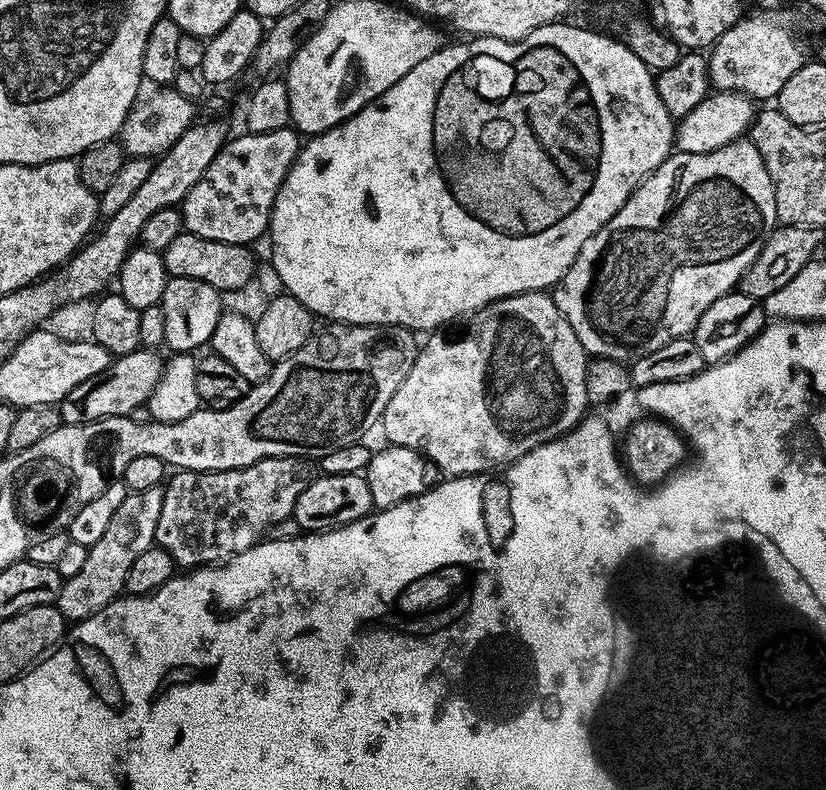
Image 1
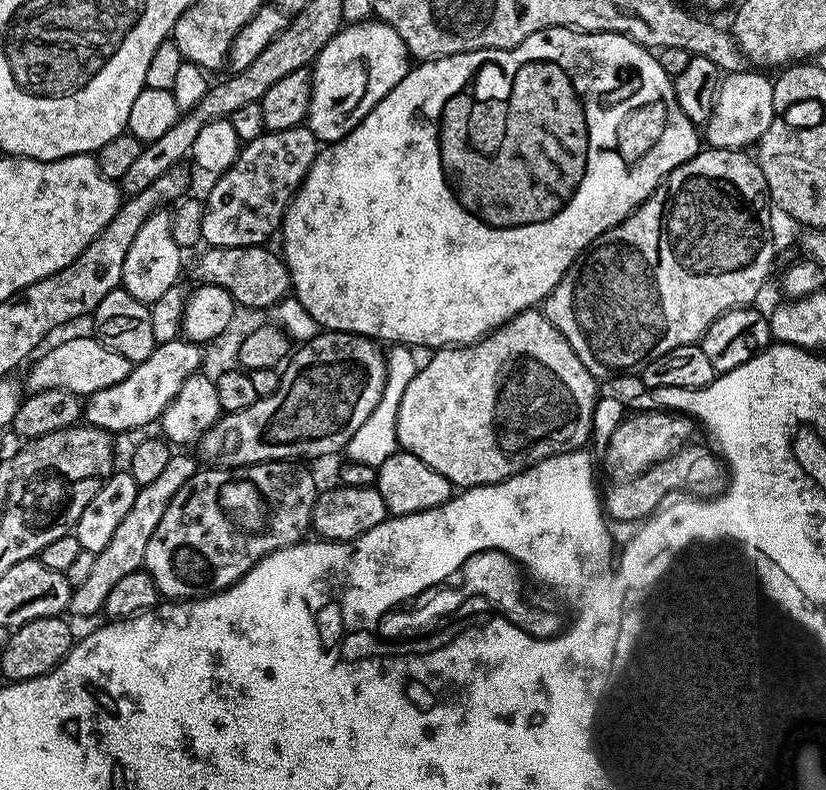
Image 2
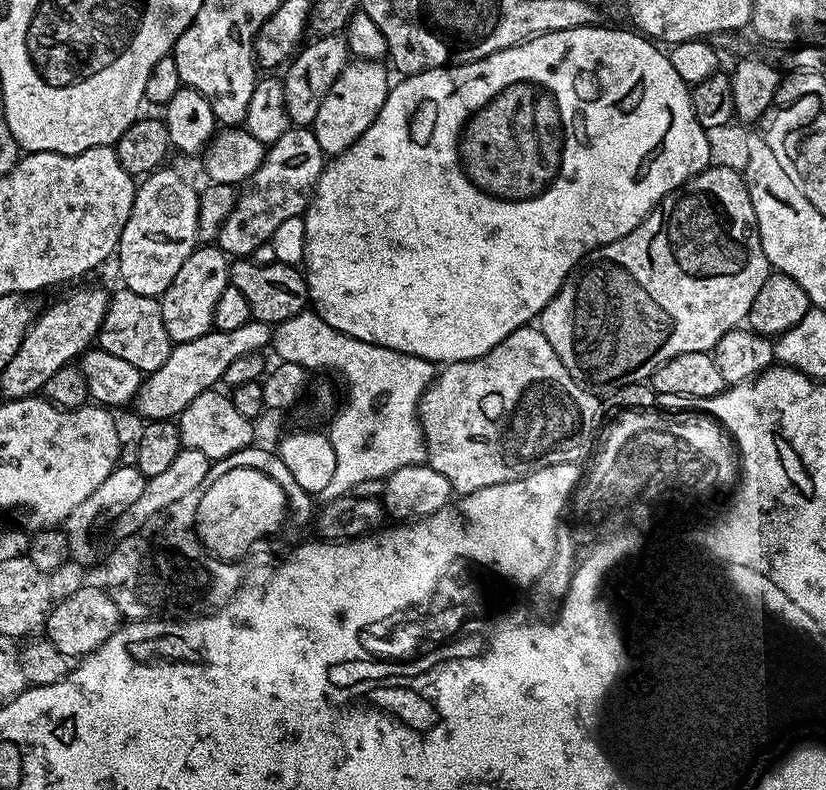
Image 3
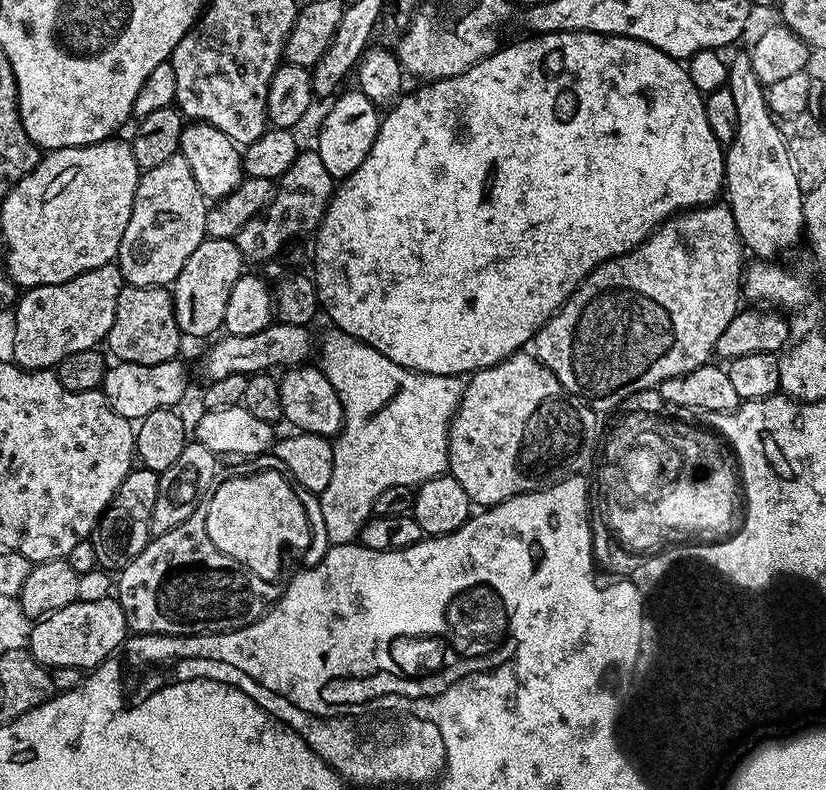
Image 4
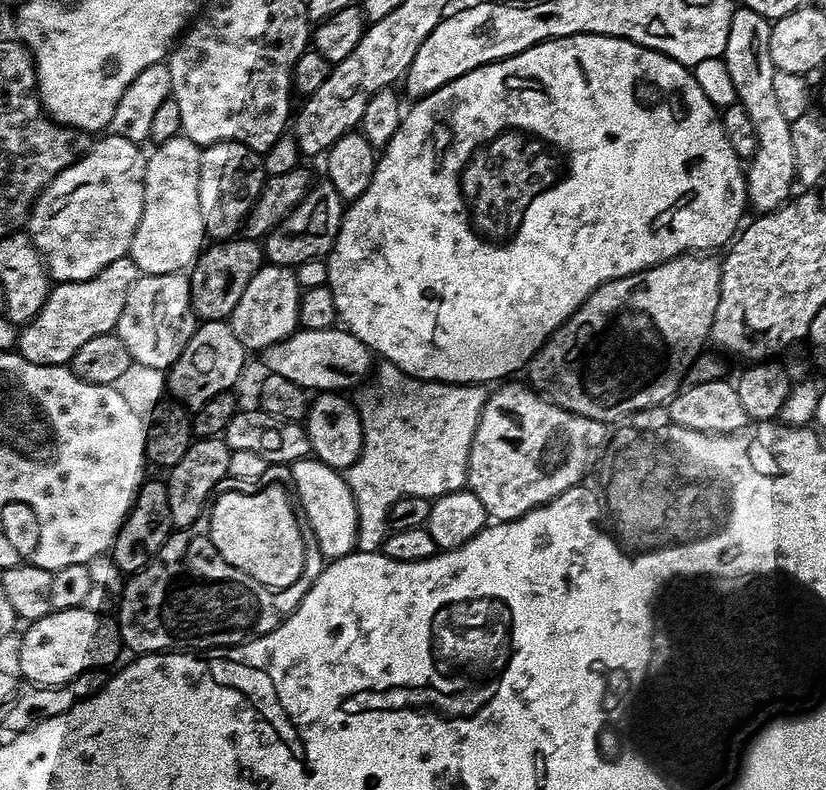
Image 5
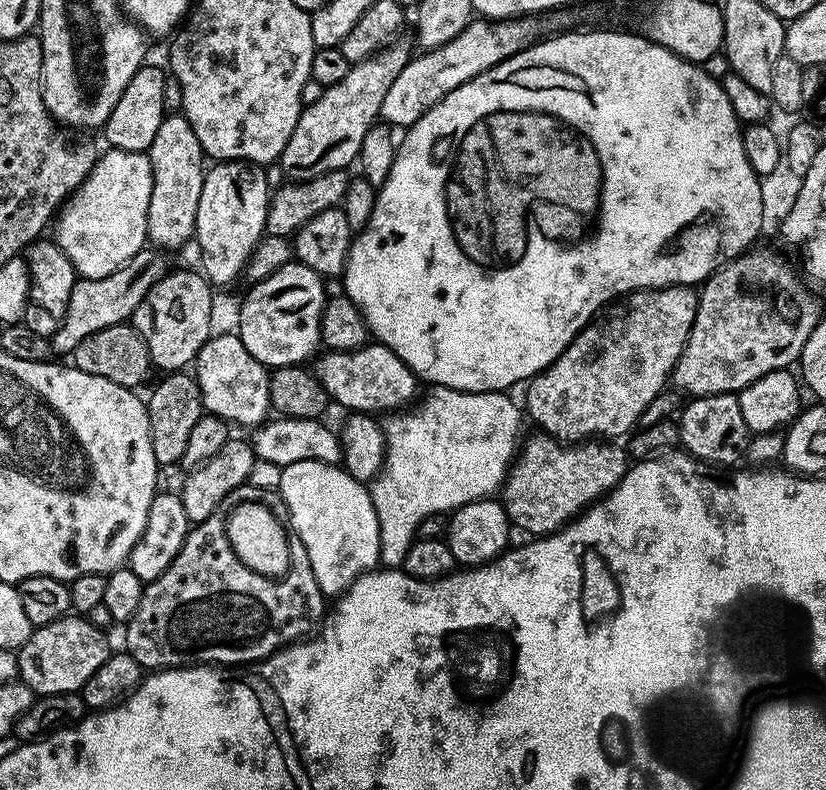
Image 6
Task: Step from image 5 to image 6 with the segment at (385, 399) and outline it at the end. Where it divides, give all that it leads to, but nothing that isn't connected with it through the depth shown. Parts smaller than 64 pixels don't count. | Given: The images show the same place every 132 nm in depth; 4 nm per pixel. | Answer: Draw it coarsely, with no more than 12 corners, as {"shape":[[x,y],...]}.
{"shape":[[439,386],[382,420],[380,564],[428,515],[495,497],[525,417]]}

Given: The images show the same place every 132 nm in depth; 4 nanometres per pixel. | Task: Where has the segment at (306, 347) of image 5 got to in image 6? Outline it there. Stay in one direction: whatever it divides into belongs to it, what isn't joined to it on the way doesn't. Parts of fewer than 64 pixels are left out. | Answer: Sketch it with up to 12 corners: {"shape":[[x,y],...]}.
{"shape":[[384,344],[314,364],[333,405],[391,414],[417,399],[416,373]]}

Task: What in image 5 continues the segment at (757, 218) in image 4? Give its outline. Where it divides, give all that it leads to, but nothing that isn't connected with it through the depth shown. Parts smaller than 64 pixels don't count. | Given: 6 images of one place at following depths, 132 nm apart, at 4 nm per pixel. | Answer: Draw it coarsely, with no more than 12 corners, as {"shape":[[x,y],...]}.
{"shape":[[732,13],[723,59],[758,146],[748,202],[771,212],[793,195],[790,122],[774,94],[772,24]]}

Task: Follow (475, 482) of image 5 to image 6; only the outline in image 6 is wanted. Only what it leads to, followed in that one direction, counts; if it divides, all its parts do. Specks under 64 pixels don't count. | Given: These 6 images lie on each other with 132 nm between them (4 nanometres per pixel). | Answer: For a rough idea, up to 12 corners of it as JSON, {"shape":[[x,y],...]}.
{"shape":[[543,430],[504,477],[513,529],[560,531],[613,491],[630,456]]}

